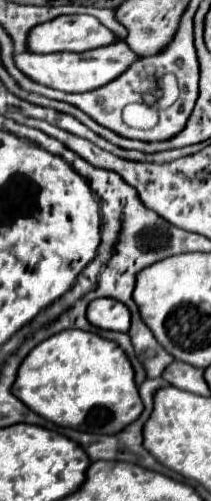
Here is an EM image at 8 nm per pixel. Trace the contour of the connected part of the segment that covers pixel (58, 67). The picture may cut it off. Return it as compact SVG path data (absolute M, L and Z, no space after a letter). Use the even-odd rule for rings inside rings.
M124 41L100 47L100 49L92 49L92 51L84 51L84 53L50 53L50 55L42 55L42 53L18 53L16 55L16 63L18 67L34 81L52 87L52 89L60 89L66 93L84 93L84 91L94 91L98 87L104 87L106 83L118 79L134 61L138 61L140 55L130 51L130 47Z

